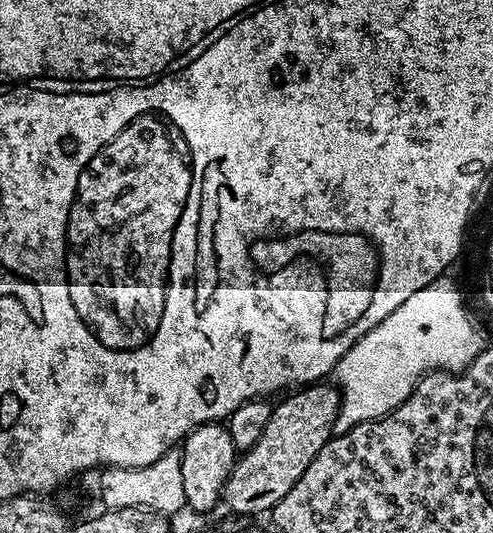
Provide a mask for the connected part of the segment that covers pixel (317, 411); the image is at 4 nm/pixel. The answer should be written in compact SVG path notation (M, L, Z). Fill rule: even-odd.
M322 381L306 385L290 393L294 395L287 394L283 403L275 402L272 417L268 417L268 425L264 433L260 433L256 445L235 458L230 478L222 491L222 499L236 514L273 512L288 489L292 489L292 485L300 481L304 469L312 465L316 453L320 453L320 449L324 449L324 445L335 434L334 422L338 420L340 395L333 386L330 388L326 385Z

